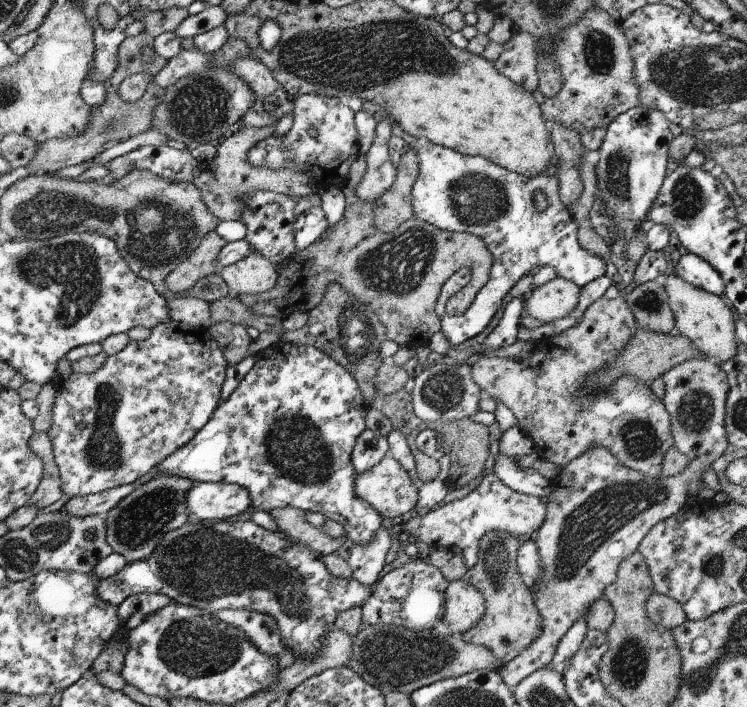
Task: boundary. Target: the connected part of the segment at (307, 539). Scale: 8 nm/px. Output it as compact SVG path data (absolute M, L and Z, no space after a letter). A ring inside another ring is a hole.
M280 507L270 511L272 518L276 520L278 528L289 536L289 540L305 544L308 548L319 552L323 557L326 554L336 552L346 539L330 538L322 528L312 526L306 520L303 510L294 507Z

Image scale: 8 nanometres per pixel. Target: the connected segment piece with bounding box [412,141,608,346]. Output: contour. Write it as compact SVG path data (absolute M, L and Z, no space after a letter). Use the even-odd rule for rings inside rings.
M430 141L418 150L417 157L420 170L412 188L414 216L440 230L479 236L492 257L488 282L464 314L450 316L445 306L453 294L470 282L470 271L452 274L442 286L435 311L441 322L441 332L450 344L458 346L480 334L492 322L501 302L516 282L536 268L550 266L558 277L566 278L580 288L606 274L608 264L605 260L592 256L579 243L578 225L569 208L560 200L562 186L557 176L542 173L532 178L522 176L487 158L463 155ZM536 190L548 195L548 208L544 212L538 212L532 202Z

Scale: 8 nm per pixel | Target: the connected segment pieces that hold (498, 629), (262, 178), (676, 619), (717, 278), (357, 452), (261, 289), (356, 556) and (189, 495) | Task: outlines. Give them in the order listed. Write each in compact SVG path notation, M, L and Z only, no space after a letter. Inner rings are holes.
M492 531L482 536L478 546L475 562L469 565L460 556L452 566L458 570L456 574L460 574L460 581L469 582L483 594L486 606L482 620L461 634L461 638L470 644L490 648L497 660L507 663L540 636L542 617L534 604L528 583L517 568L517 552L522 542L510 532Z
M241 125L226 140L217 144L216 158L210 163L207 171L202 171L197 175L192 183L200 190L202 199L211 210L214 216L220 221L240 221L244 204L240 202L242 194L252 194L260 190L272 190L279 195L290 196L292 199L300 199L308 194L318 192L318 188L314 185L314 180L304 174L302 170L296 168L280 168L274 170L272 168L264 168L260 166L252 166L248 160L248 152L252 150L255 144L260 140L266 140L274 135L276 126L266 126L266 128L250 128L250 126Z
M666 595L650 596L646 602L648 618L658 626L672 629L686 622L682 605Z
M690 252L682 255L674 267L674 274L696 288L702 288L716 296L724 295L725 282L720 273L700 256Z
M370 429L364 430L358 436L354 450L350 456L350 462L357 474L362 474L376 466L389 451L387 438L374 433Z
M256 250L248 258L228 265L218 273L226 282L232 295L238 293L262 295L271 291L278 280L272 261Z
M384 523L376 532L372 542L368 546L353 544L350 548L350 558L347 559L352 570L352 580L370 586L379 581L380 572L384 570L385 557L391 547L394 530Z
M234 483L194 484L186 492L186 508L197 520L228 520L252 506L252 496L248 488Z

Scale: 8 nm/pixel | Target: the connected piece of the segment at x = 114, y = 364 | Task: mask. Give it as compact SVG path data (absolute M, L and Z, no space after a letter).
M171 320L168 324L158 324L151 332L148 340L130 341L118 354L107 357L103 366L98 368L94 374L86 375L73 371L67 379L62 378L60 381L58 378L55 379L58 396L54 400L53 421L47 434L54 445L55 460L58 462L63 481L63 493L70 498L100 494L100 492L112 490L112 488L134 484L136 480L146 476L148 472L152 472L152 468L156 468L162 460L166 460L176 450L180 450L185 444L190 443L207 426L207 422L219 406L228 365L223 349L211 337L209 329L191 328L189 324Z

